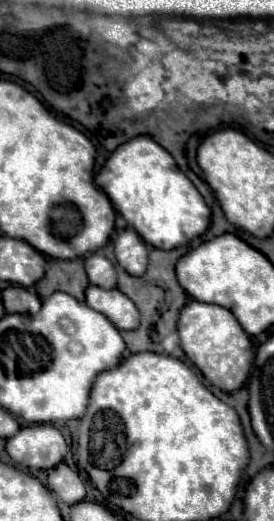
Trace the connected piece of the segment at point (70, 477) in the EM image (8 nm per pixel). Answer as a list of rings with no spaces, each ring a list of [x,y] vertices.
[[[65,463],[49,469],[49,489],[67,505],[75,505],[77,501],[85,499],[85,485]]]

